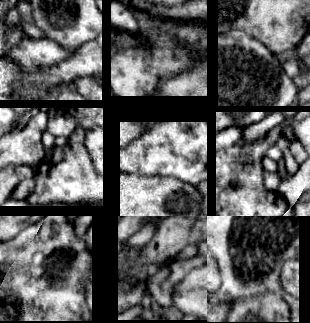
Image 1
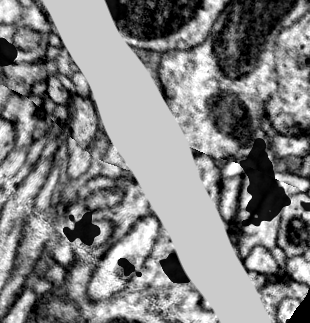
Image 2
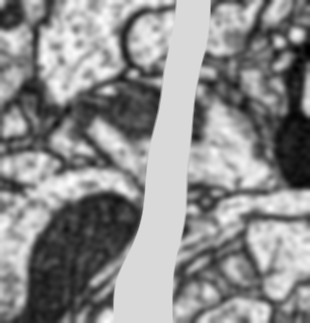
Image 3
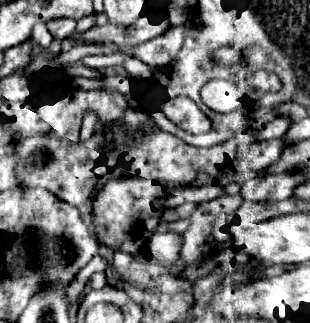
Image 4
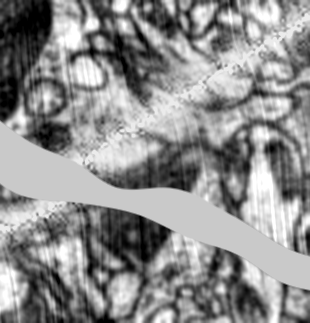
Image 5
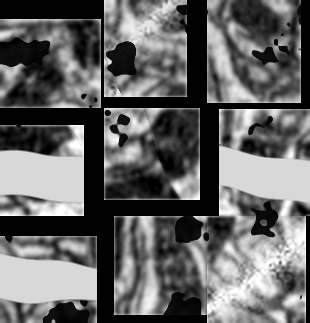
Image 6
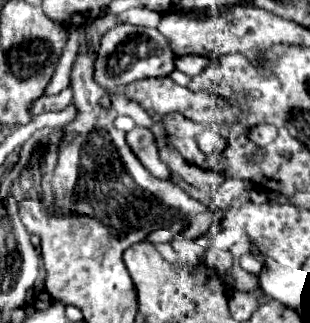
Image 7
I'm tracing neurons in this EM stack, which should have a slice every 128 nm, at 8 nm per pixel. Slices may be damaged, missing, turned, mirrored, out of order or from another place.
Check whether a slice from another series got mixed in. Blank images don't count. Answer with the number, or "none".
3

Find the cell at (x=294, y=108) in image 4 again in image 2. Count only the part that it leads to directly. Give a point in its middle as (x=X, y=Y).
(x=55, y=274)

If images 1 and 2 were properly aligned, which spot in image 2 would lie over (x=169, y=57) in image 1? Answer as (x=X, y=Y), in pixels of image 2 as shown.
(x=92, y=195)

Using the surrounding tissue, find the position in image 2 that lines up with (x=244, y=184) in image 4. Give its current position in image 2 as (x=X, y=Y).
(x=19, y=189)

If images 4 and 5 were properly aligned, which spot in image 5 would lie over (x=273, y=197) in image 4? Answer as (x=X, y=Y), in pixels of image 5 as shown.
(x=46, y=239)

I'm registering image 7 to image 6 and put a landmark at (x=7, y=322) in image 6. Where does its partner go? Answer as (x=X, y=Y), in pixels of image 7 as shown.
(x=256, y=264)

